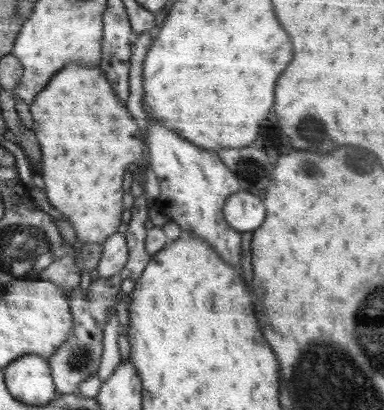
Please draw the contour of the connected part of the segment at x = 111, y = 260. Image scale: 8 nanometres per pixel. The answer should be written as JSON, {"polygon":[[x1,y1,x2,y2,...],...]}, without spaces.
{"polygon":[[116,232,103,242,101,257,97,266,99,278,110,278,118,274,129,257,124,233]]}

